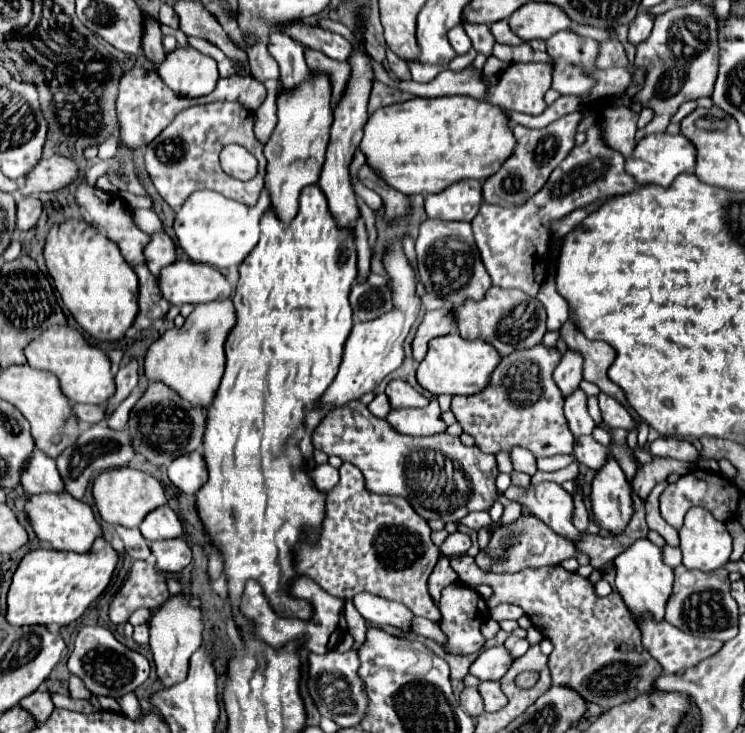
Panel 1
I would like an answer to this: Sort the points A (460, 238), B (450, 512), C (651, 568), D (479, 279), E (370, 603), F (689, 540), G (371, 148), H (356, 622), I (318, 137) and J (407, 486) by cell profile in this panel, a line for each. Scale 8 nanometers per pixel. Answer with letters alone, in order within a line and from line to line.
A D
B J
C
E
F
G
H
I

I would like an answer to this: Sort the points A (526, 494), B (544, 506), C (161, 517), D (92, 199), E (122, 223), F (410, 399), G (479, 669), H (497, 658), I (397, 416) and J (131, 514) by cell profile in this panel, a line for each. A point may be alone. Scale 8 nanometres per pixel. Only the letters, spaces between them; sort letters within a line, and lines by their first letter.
A B
C
D E
F
G H
I
J

